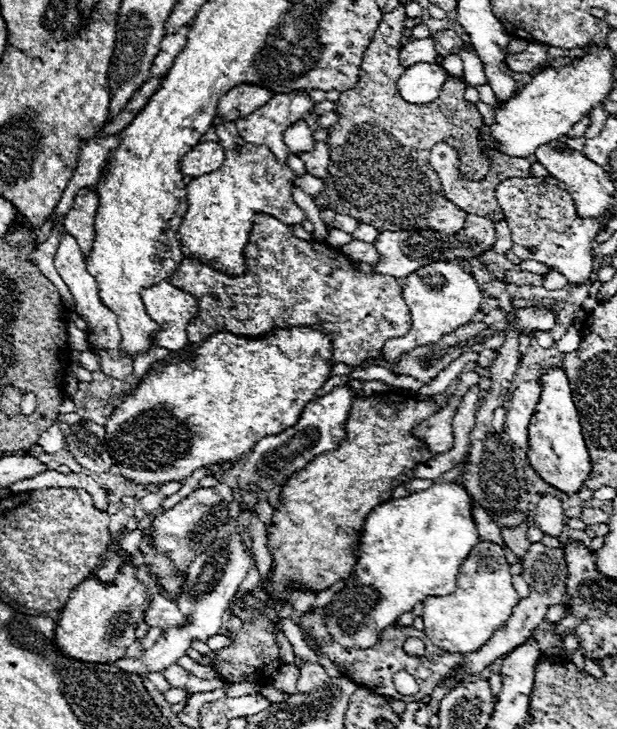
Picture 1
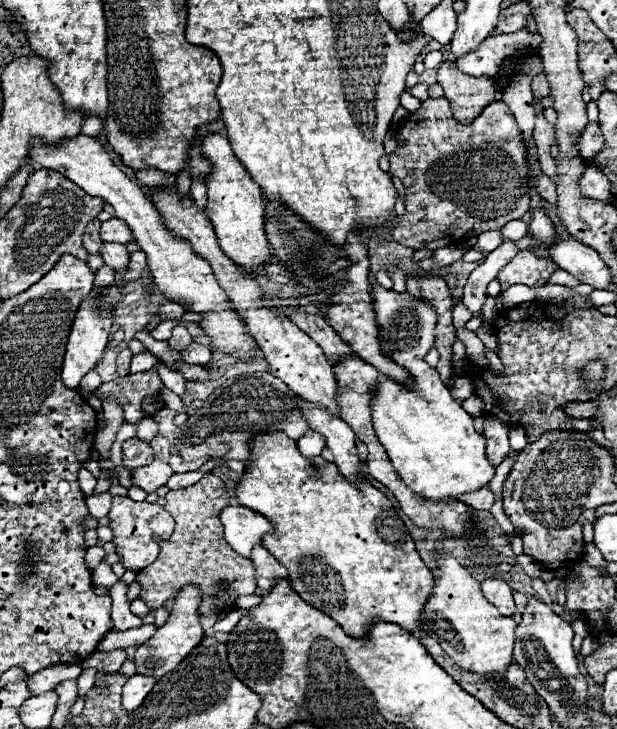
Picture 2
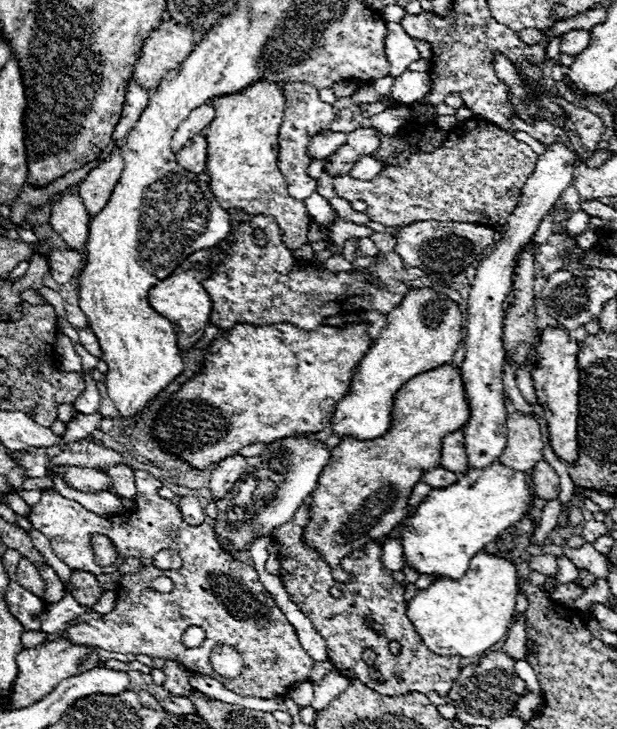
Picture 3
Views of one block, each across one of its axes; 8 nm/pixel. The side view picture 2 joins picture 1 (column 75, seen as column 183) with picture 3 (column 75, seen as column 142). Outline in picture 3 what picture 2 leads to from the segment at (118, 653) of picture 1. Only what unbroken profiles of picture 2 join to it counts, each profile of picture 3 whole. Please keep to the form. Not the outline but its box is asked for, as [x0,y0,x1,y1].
[10,636,100,710]

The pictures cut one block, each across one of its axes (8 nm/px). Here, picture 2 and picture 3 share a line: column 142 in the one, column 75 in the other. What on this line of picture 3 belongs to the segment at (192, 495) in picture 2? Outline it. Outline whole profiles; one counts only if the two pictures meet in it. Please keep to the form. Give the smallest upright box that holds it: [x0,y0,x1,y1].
[66,570,102,606]

